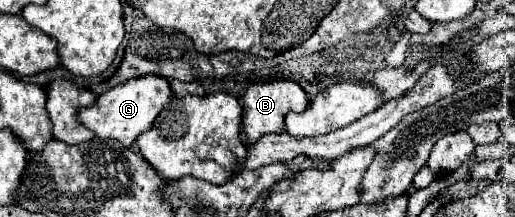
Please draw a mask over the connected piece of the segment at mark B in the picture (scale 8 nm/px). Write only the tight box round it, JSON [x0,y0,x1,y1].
[242,80,308,144]

